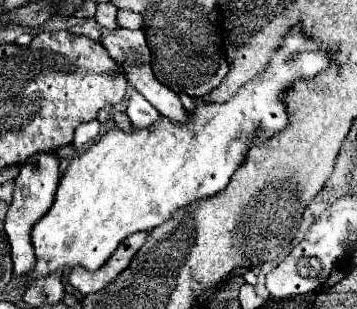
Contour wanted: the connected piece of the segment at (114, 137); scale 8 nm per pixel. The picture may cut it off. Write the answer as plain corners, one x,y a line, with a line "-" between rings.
296,27
286,35
284,47
278,49
268,71
264,71
254,81
246,83
238,91
238,95
226,101
224,105
212,105
212,103
196,105
194,113
188,115
186,125
176,125
170,119
160,117
158,127
154,127
154,131
132,129
130,133
124,133
118,127
108,129
100,137
100,141
96,141
84,155
72,159
72,163
68,165
68,169
60,179
58,195
52,207
38,223
34,223
32,247
36,255
36,265
26,273
26,283
30,285
38,279
48,277
50,273
70,271
74,267
96,271
112,257
118,245
132,233
152,231
154,227
168,221
174,211
186,207
188,203
220,193
228,185
232,173
240,167
250,139
256,133
262,135
262,139
268,139
286,127
288,115
286,115
286,105
280,99
282,93
288,91
296,79
314,77
316,71
322,71
328,65
330,65
330,51
324,45
306,39
306,35
302,35
302,31

